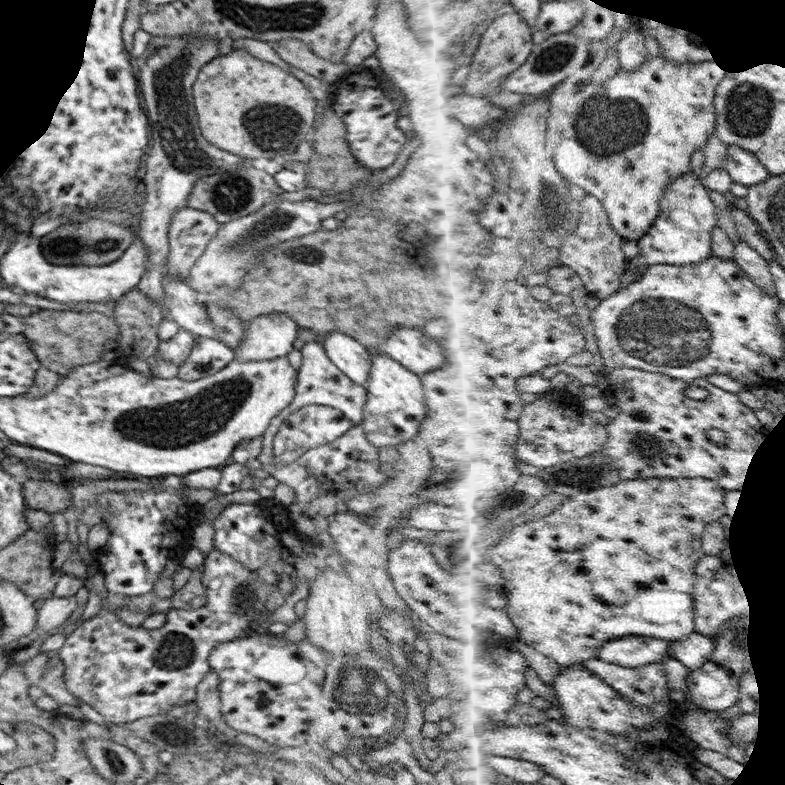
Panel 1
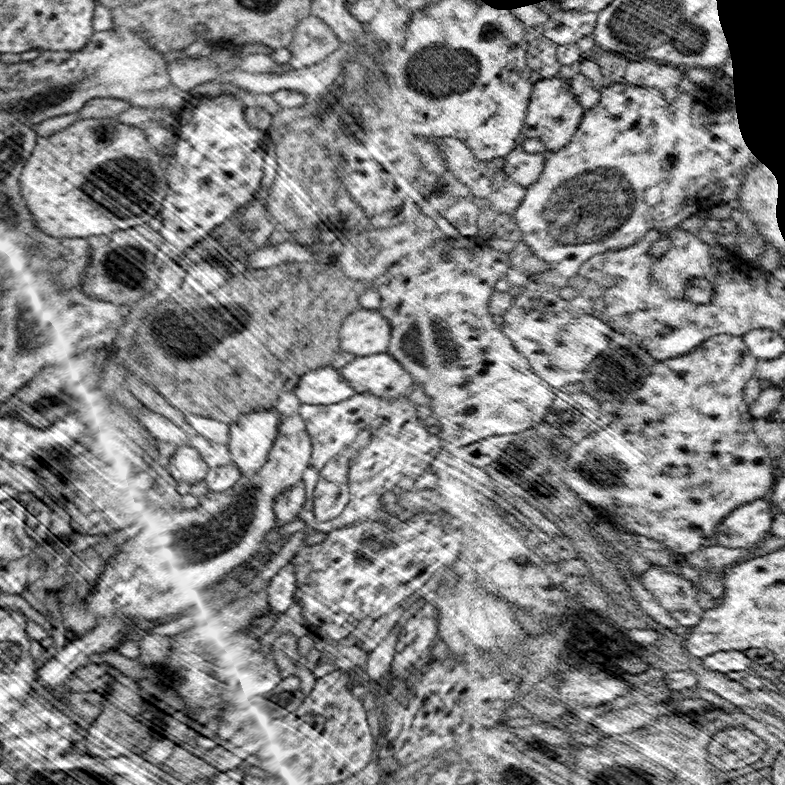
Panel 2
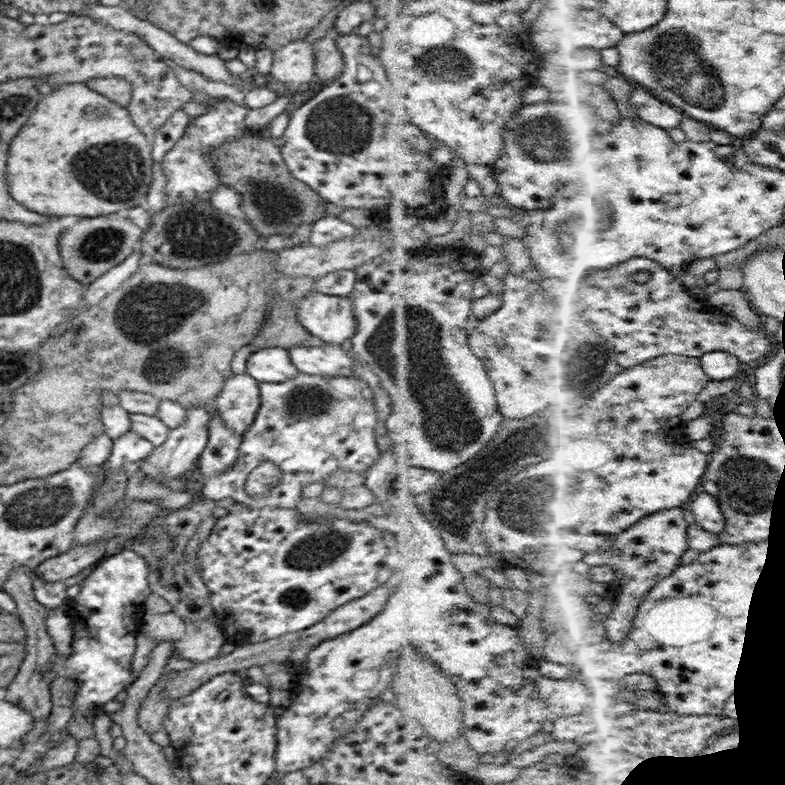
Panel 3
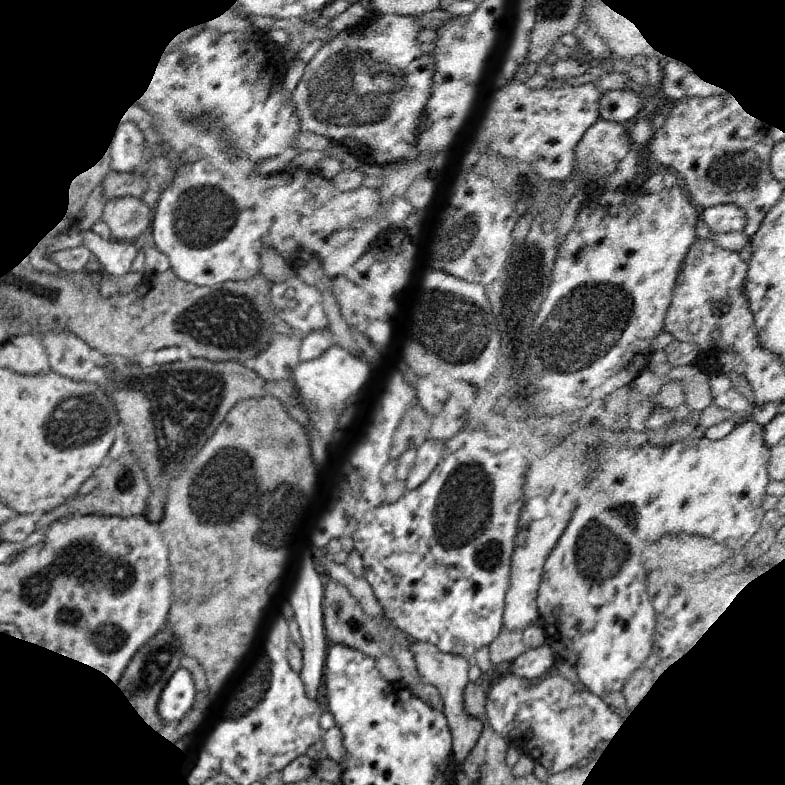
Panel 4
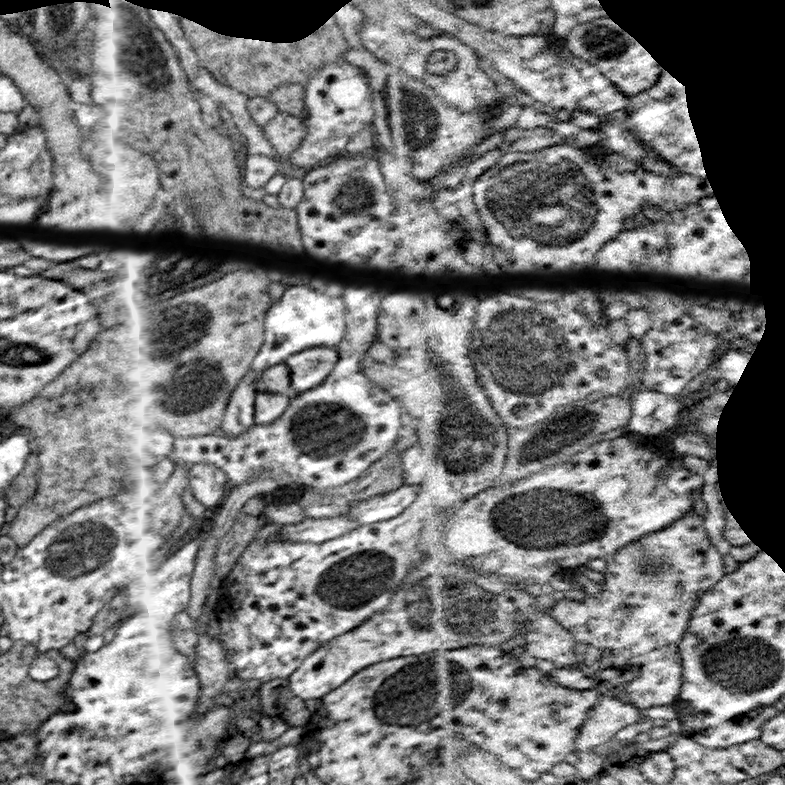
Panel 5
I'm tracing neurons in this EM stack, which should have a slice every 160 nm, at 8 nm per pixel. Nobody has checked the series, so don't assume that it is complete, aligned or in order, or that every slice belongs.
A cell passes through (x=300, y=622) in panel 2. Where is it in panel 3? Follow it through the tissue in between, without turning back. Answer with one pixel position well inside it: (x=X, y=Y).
(x=150, y=760)

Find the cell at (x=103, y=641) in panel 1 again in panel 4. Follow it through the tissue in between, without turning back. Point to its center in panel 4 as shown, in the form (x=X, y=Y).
(x=557, y=725)

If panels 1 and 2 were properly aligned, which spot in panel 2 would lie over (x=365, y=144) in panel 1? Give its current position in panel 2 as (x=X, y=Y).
(x=229, y=156)

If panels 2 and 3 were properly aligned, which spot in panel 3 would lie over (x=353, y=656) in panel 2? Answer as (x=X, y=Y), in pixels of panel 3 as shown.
(x=269, y=655)

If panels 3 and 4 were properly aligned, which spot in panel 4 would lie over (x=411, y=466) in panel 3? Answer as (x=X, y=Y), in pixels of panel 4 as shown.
(x=459, y=383)

